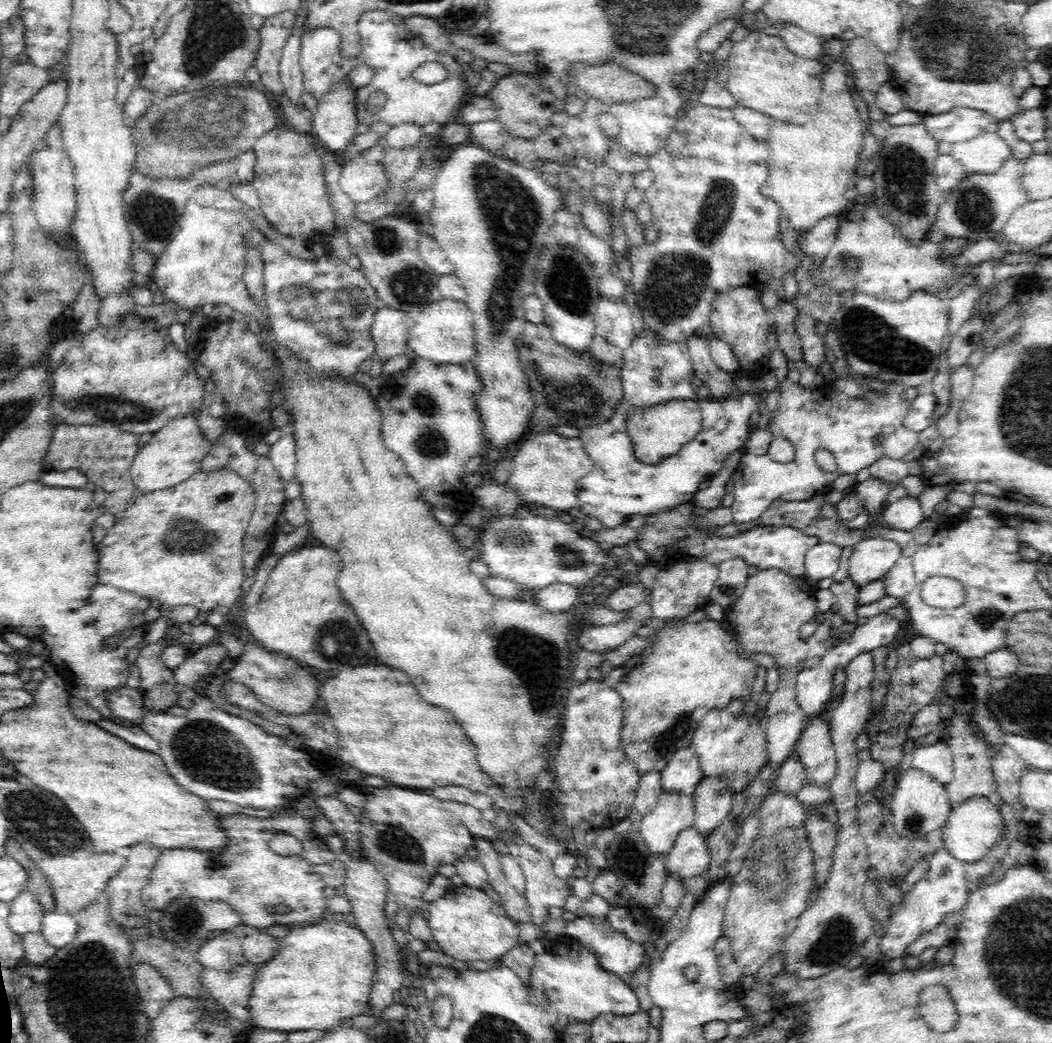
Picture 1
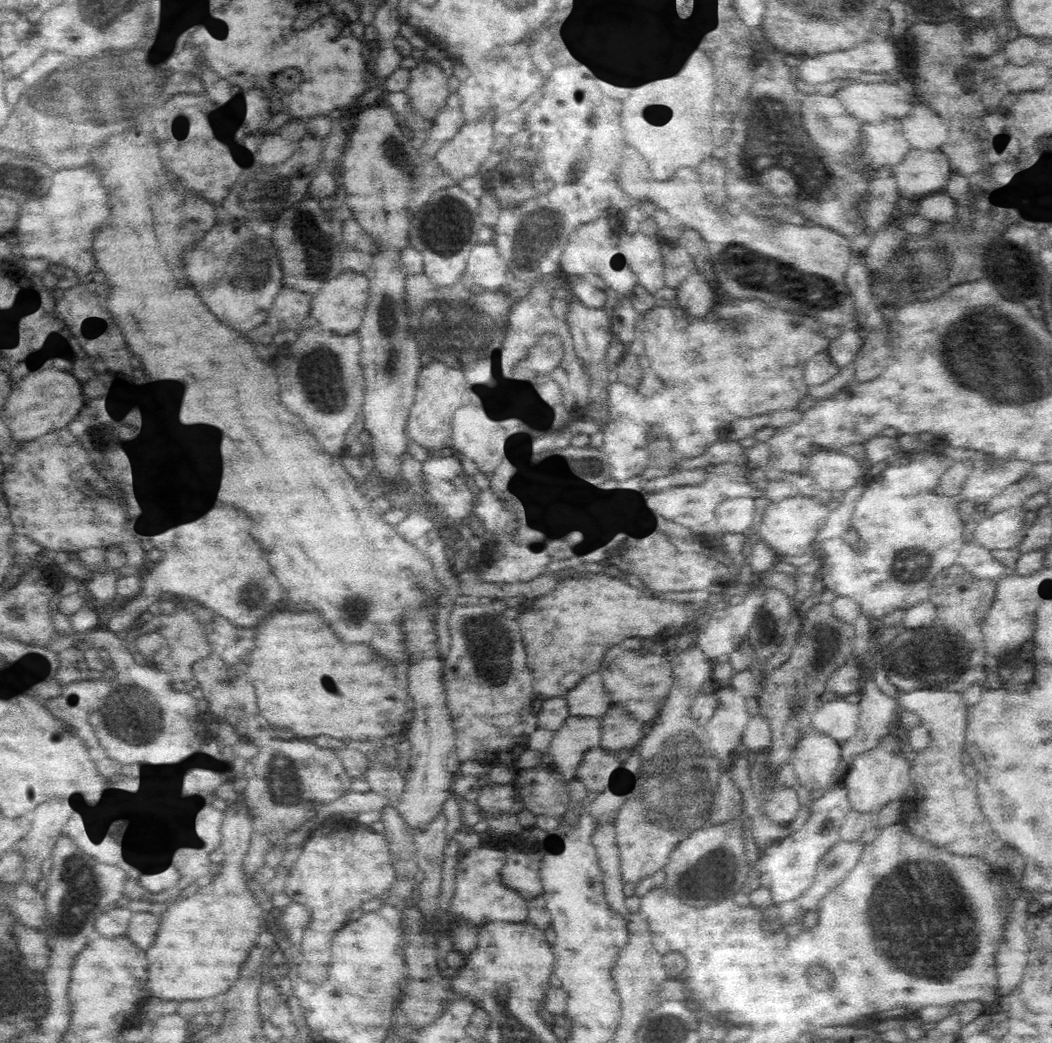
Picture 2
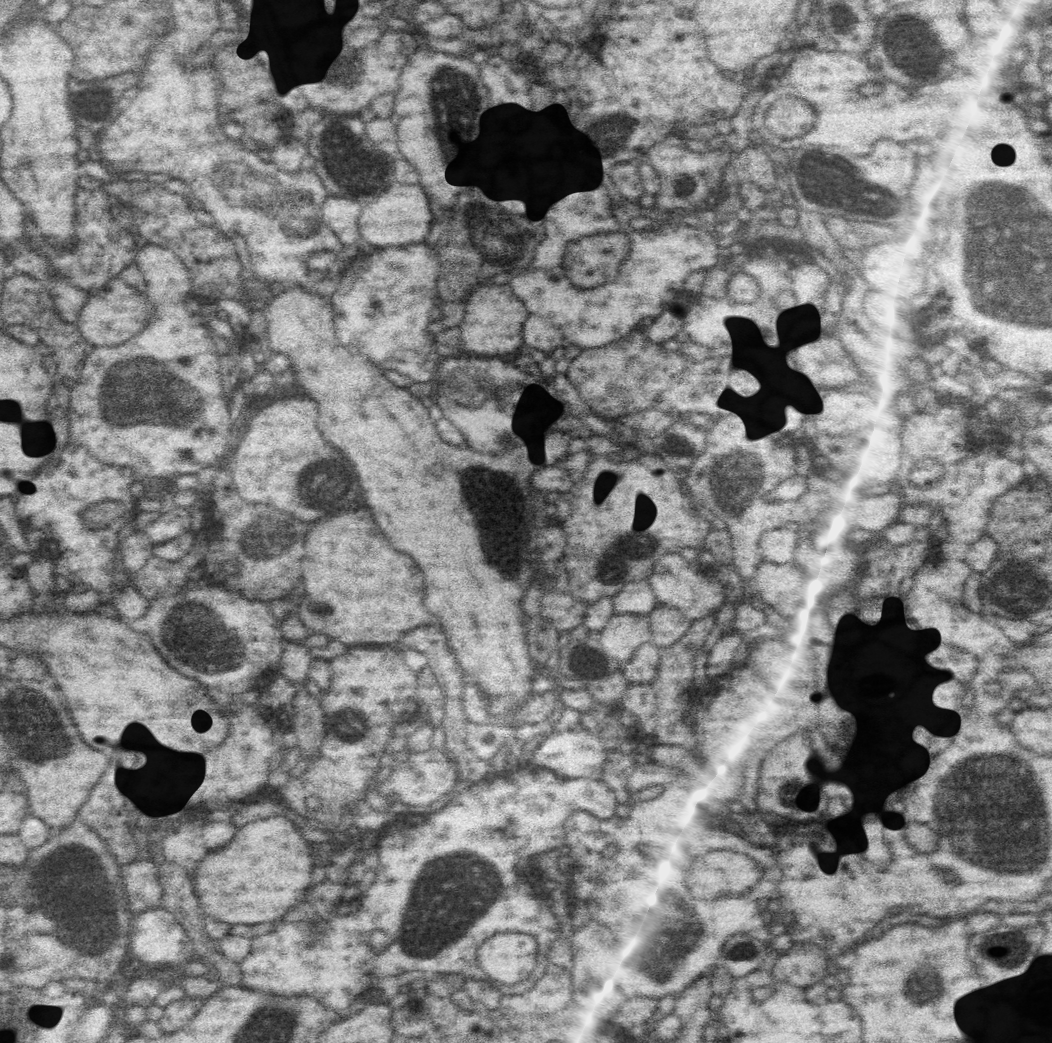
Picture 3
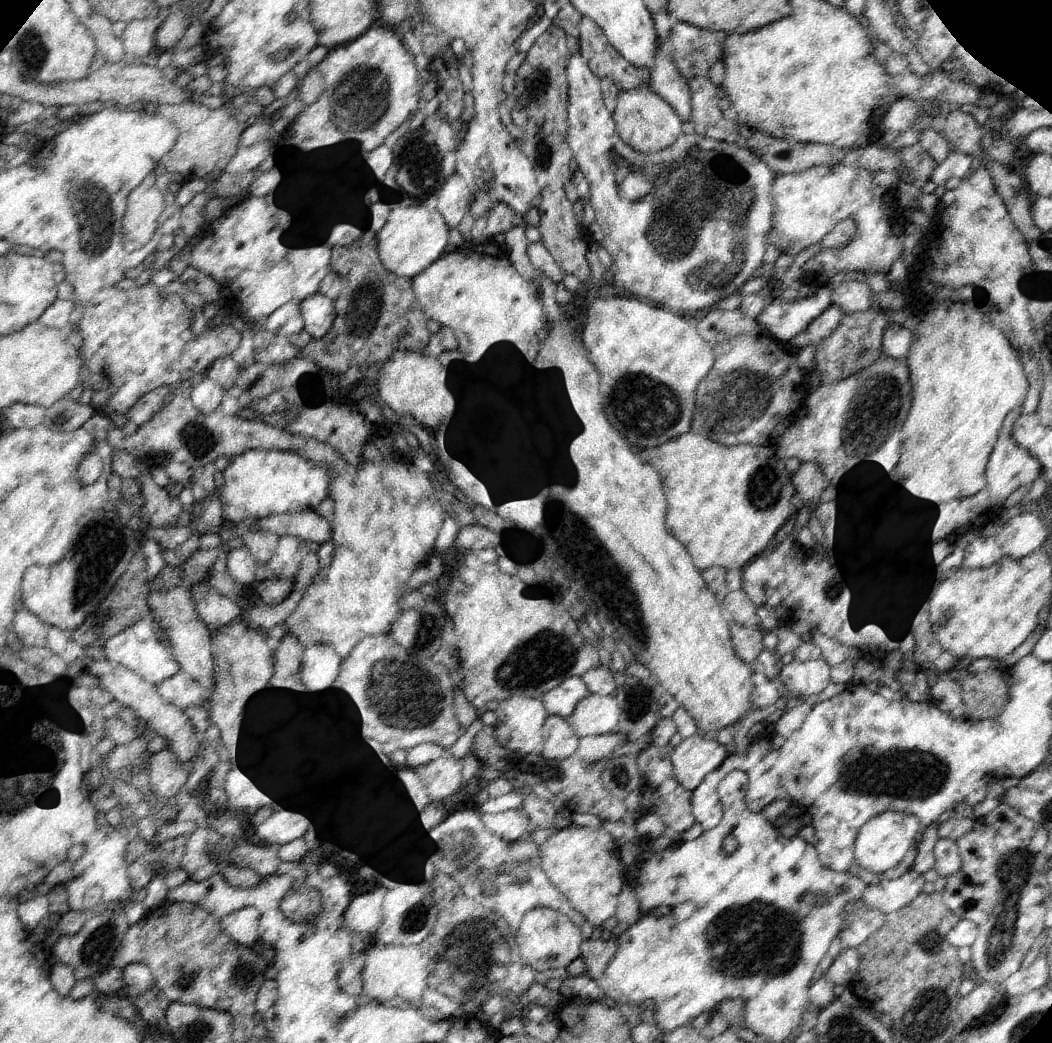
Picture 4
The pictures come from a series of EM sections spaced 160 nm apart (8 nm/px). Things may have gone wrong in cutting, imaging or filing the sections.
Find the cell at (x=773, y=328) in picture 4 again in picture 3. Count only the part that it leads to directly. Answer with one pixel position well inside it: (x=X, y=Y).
(x=169, y=526)

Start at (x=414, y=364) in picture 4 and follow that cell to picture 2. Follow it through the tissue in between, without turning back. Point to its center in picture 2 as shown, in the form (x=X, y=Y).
(x=438, y=391)

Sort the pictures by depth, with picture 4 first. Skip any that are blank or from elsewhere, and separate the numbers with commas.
4, 3, 1, 2

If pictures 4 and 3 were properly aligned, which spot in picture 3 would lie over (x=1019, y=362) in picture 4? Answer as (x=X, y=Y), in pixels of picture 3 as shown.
(x=85, y=721)

